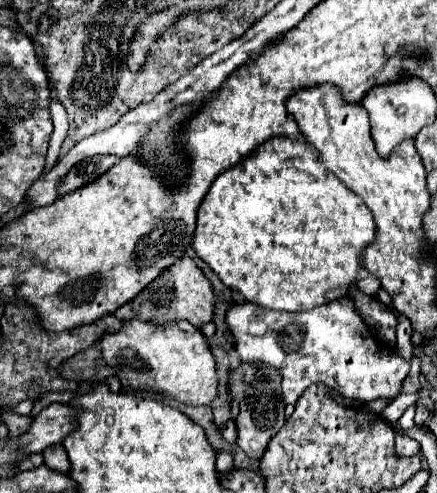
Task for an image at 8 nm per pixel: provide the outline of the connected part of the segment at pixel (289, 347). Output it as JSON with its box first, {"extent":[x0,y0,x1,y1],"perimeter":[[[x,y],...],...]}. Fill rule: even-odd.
{"extent":[227,294,409,404],"perimeter":[[[349,294],[345,298],[333,300],[325,306],[319,306],[317,310],[301,312],[301,314],[265,310],[265,308],[249,304],[249,302],[235,304],[233,308],[227,310],[227,324],[229,324],[231,334],[235,336],[235,350],[239,352],[243,362],[265,364],[265,366],[273,366],[279,370],[281,392],[283,392],[281,400],[285,404],[295,404],[297,398],[305,392],[305,388],[309,384],[319,381],[352,401],[371,402],[377,398],[395,398],[401,392],[403,380],[409,374],[407,360],[403,360],[397,352],[393,356],[393,350],[389,350],[389,346],[385,346],[383,342],[379,342],[379,346],[377,346],[377,338],[371,334],[371,330],[365,326],[365,322],[357,314],[355,302]]]}

